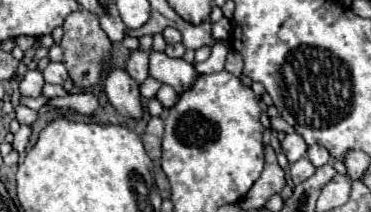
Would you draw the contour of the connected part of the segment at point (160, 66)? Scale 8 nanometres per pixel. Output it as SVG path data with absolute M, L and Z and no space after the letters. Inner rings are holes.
M150 50L150 76L182 94L192 88L198 78L198 72L182 58L168 58L164 52Z

